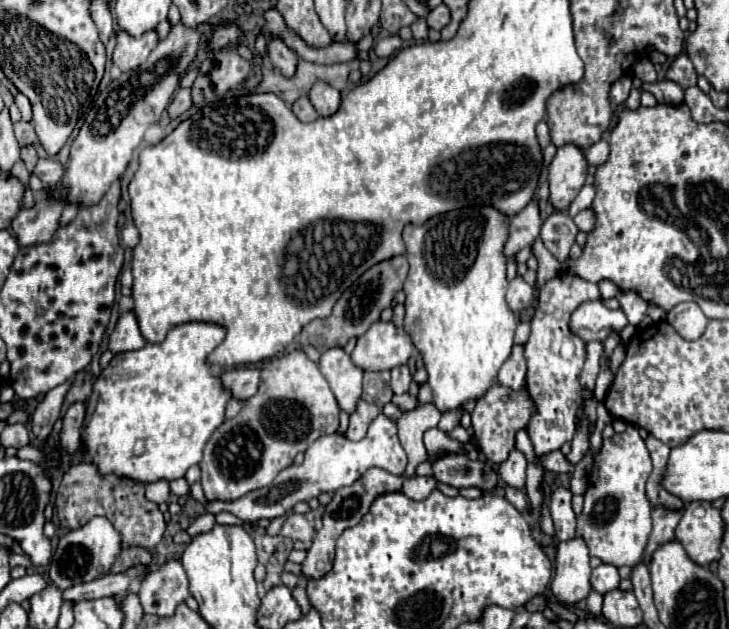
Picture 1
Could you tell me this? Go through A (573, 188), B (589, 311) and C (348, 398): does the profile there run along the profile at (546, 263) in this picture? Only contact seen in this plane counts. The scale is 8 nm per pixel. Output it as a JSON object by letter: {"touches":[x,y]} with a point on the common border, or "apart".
{"A":"apart","B":"apart","C":"apart"}

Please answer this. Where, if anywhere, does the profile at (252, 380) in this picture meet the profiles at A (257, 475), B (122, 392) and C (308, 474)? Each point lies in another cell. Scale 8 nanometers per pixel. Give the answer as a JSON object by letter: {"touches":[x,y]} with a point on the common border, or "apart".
{"A":{"touches":[260,385]},"B":{"touches":[225,385]},"C":"apart"}

